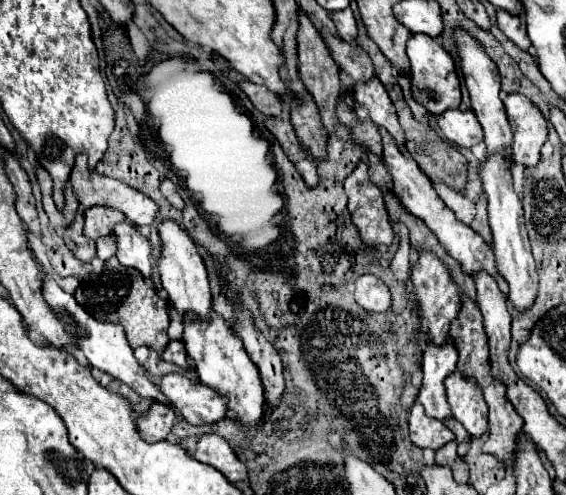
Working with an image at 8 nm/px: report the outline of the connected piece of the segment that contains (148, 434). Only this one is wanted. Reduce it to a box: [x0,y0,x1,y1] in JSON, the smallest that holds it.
[136,403,176,443]

